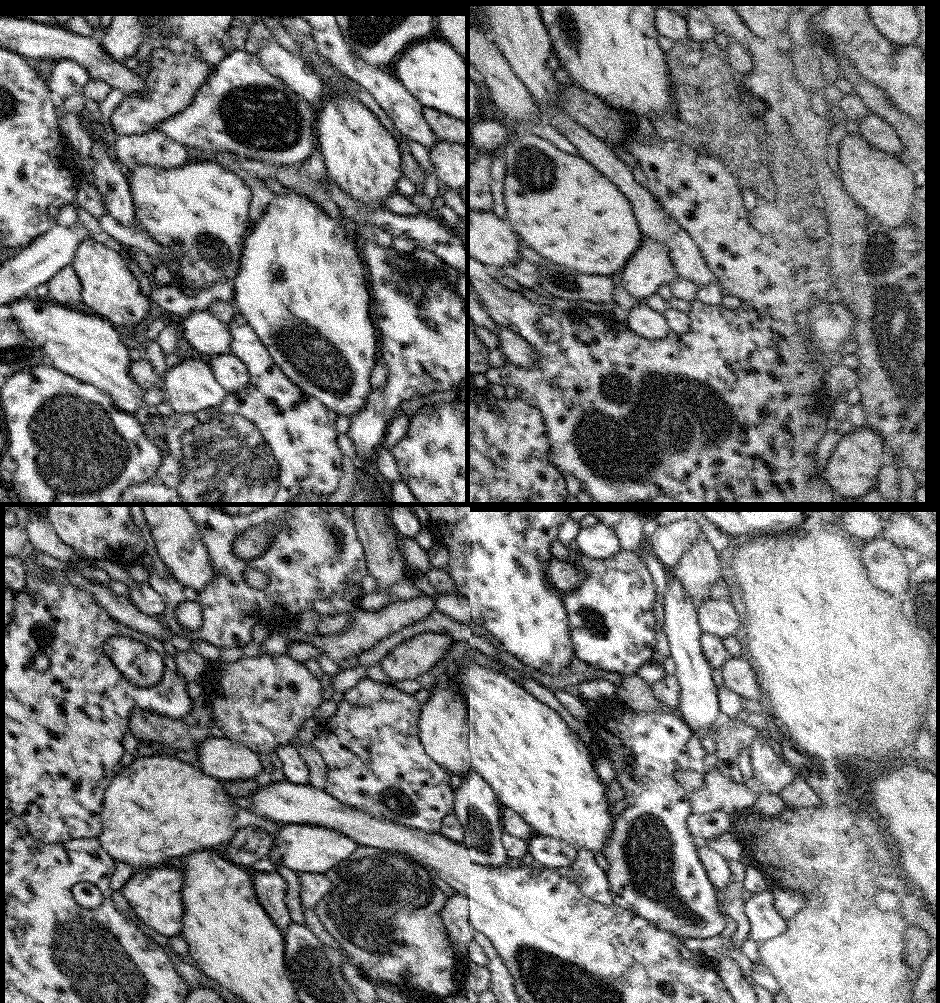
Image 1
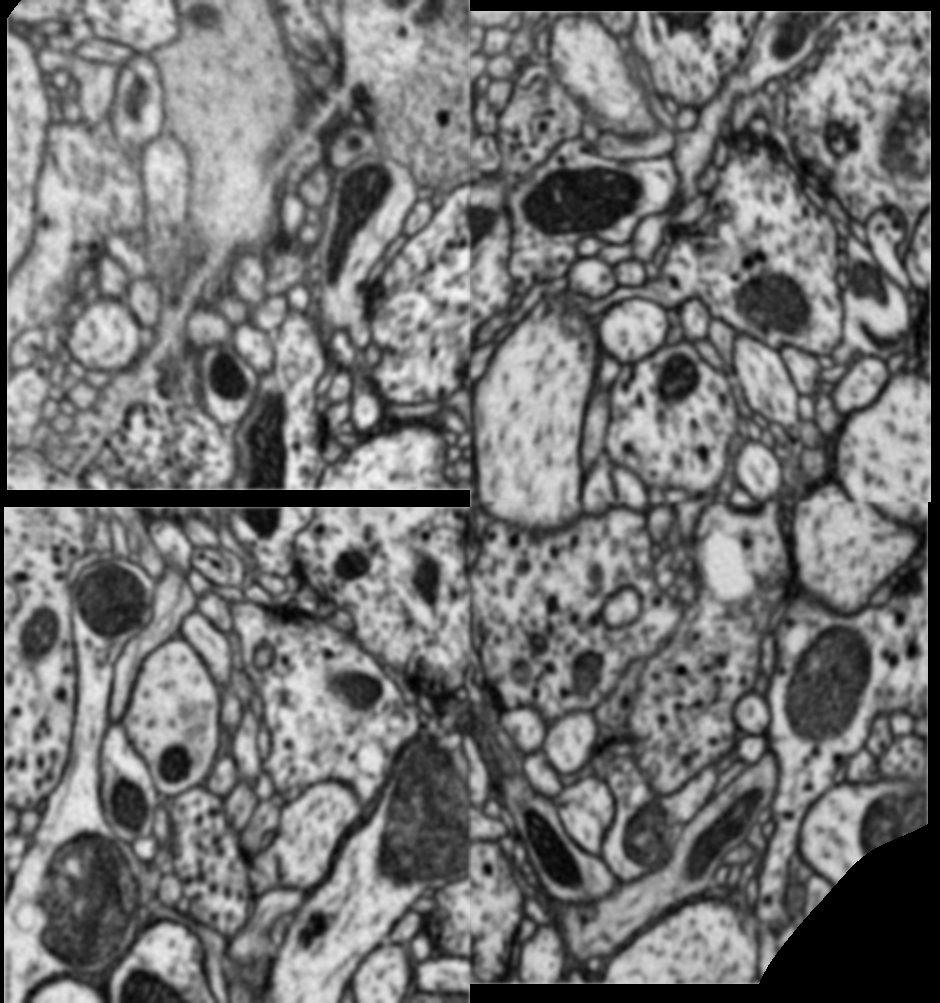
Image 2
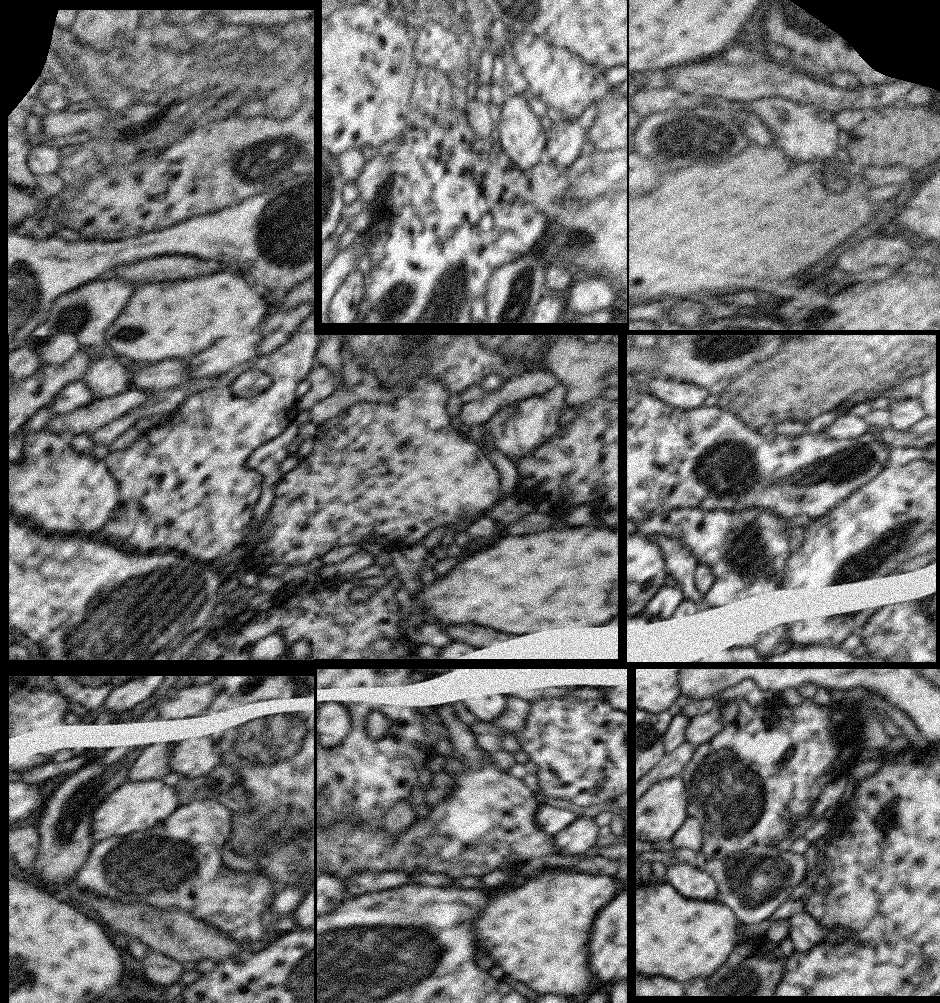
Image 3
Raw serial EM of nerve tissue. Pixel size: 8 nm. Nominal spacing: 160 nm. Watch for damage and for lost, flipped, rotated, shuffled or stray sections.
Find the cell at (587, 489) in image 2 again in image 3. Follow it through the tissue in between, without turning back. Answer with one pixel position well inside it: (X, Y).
(483, 702)

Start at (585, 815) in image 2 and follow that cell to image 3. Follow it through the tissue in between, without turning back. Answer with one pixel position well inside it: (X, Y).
(135, 805)

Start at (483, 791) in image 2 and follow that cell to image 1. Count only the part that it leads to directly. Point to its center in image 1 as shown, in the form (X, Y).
(203, 330)

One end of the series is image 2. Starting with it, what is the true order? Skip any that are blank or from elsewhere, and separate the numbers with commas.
2, 3, 1

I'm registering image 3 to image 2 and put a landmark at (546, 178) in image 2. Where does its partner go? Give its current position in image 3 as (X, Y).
(768, 506)

